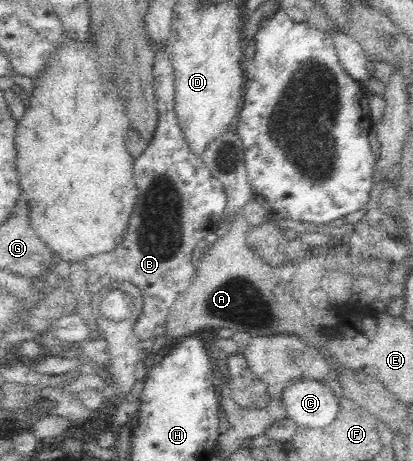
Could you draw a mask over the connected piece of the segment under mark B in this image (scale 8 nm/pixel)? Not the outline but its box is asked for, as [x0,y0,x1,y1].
[87,46,227,341]

